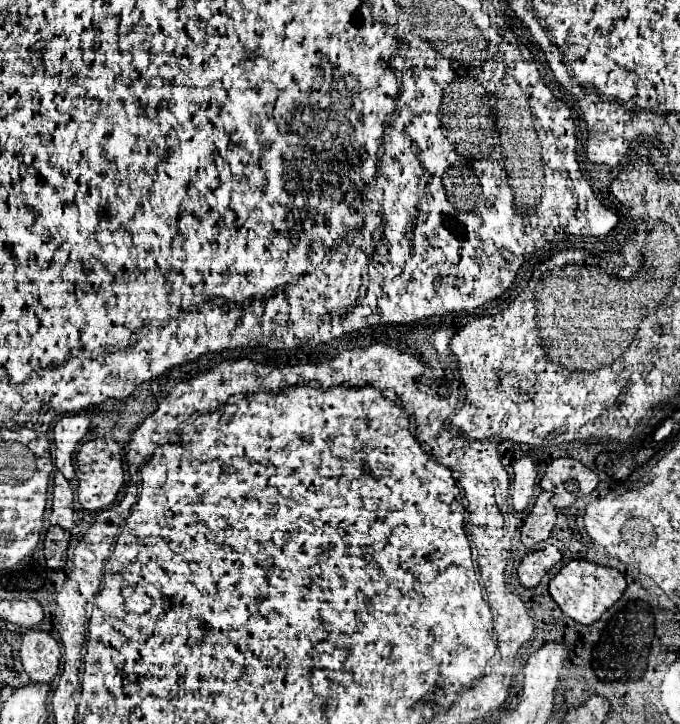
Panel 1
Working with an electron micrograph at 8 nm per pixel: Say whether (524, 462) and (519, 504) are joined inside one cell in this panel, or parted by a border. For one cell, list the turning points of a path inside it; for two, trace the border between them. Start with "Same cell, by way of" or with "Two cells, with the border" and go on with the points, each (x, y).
Same cell, by way of (520, 483)

